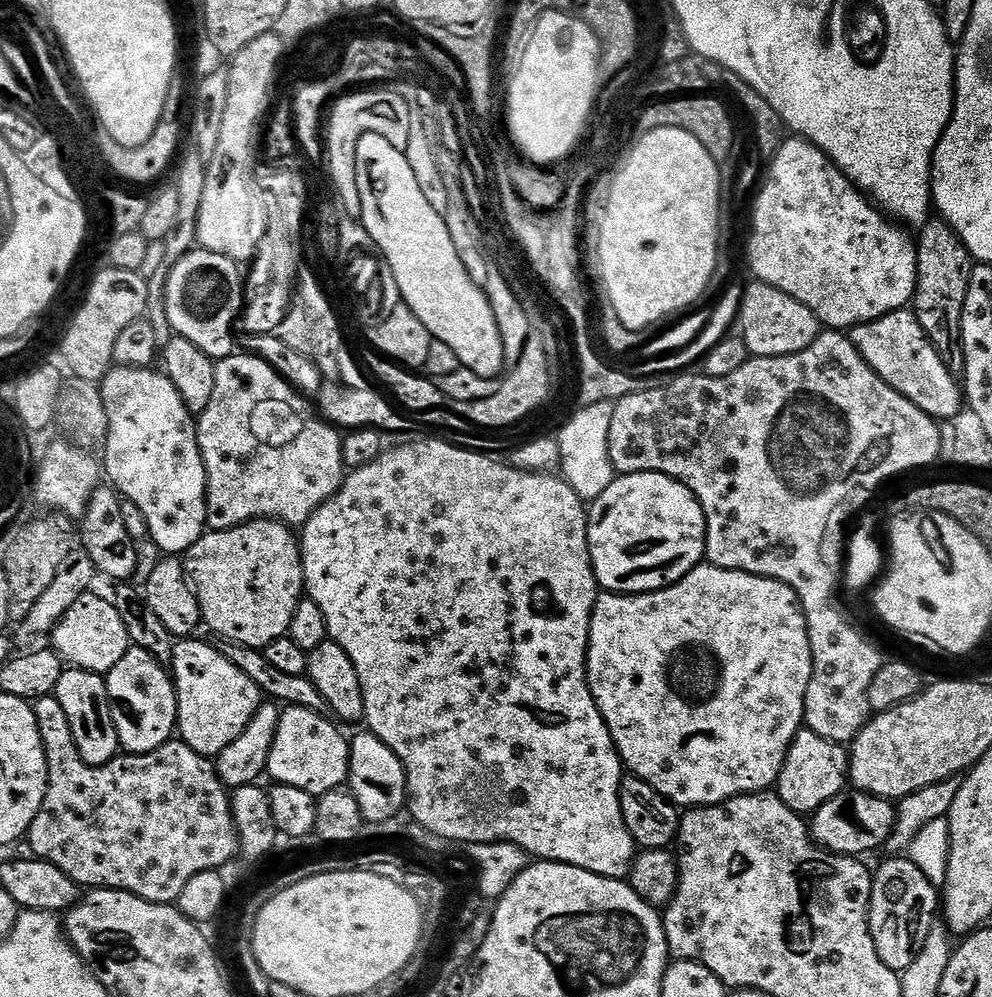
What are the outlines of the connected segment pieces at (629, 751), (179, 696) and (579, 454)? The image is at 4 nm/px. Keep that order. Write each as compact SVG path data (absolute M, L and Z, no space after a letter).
M701 562L669 588L657 592L621 594L604 592L597 595L592 611L592 625L588 631L588 685L594 702L612 735L621 765L631 775L646 782L660 796L664 796L684 810L710 804L721 804L734 796L771 789L780 779L780 771L788 750L804 724L806 690L812 681L812 651L808 637L808 623L796 591L777 580L752 576L749 572L735 572Z
M181 639L172 652L170 675L176 686L176 727L185 744L198 754L215 758L254 718L262 693L234 662L224 657L219 647L211 648L206 641L196 639Z
M603 403L586 407L577 407L576 413L560 428L560 436L555 437L560 448L559 475L585 502L597 500L606 494L606 486L610 486L618 473L610 462L610 418L612 404Z

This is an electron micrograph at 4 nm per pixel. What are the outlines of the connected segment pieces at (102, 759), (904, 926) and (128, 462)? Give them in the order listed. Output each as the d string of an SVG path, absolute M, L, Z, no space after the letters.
M65 667L62 678L58 678L58 686L54 693L56 701L66 710L66 722L70 722L70 734L74 734L74 746L78 746L78 754L90 766L102 766L110 762L121 751L118 730L114 726L114 718L108 705L108 682L101 673L87 672L81 668Z
M888 859L892 860L886 861L880 869L875 869L872 877L868 925L870 934L874 938L874 950L878 950L878 958L892 972L903 974L917 954L912 949L912 924L920 920L920 908L916 908L916 900L924 896L924 900L935 901L938 892L932 881L926 878L926 874L922 874L922 870L918 870L918 866L914 866L912 860Z
M114 366L99 381L102 402L106 406L108 437L102 449L102 468L110 479L111 487L123 499L134 502L146 518L151 540L164 554L183 554L206 531L208 522L208 479L206 466L196 437L197 421L193 409L182 402L182 394L163 371L152 368L121 368Z

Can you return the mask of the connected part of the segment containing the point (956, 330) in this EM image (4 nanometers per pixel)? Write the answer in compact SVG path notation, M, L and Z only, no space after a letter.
M929 219L919 232L920 240L918 238L916 244L918 276L916 277L914 311L933 346L949 365L956 366L962 360L960 311L966 298L968 278L972 275L974 261L972 255L966 250L966 246L958 238L958 234L954 234L954 230L945 220Z

